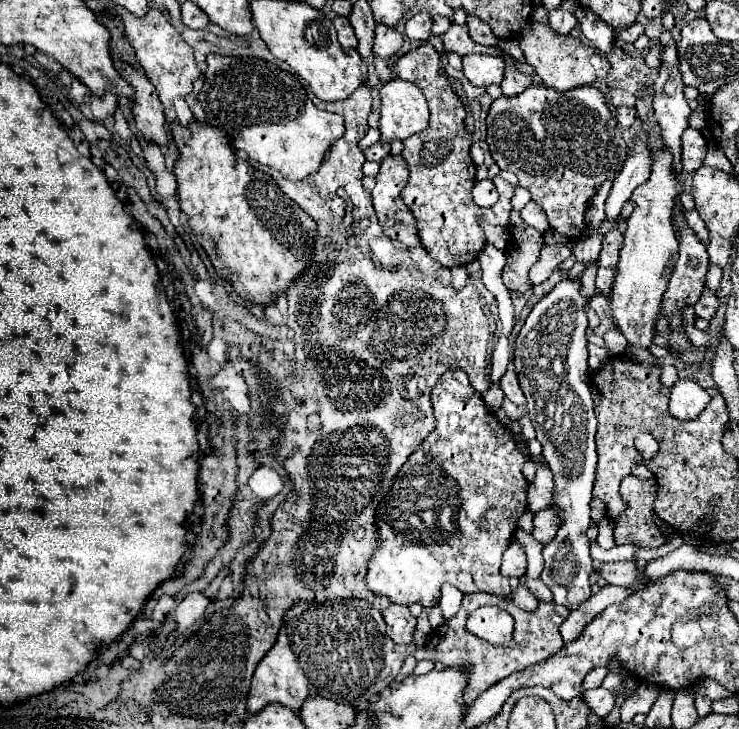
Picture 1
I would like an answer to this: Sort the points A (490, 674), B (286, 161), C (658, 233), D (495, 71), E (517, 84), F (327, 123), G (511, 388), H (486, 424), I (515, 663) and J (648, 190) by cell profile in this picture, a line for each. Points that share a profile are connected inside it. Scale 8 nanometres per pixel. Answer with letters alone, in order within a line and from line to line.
A I
B F
C J
D
E
G
H

